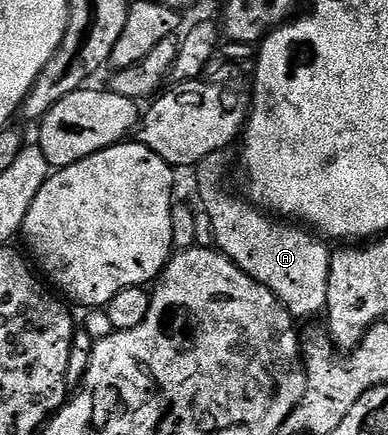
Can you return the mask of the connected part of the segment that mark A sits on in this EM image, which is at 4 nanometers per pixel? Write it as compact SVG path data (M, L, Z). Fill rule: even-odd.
M220 155L209 156L196 169L201 200L205 203L209 228L213 231L212 243L217 251L235 262L243 274L267 286L267 290L279 298L281 305L294 318L322 315L327 302L330 245L312 231L301 226L290 226L262 209L250 206L244 199L232 200L221 185L225 180L225 164L221 159Z

